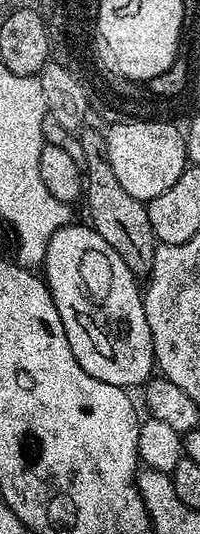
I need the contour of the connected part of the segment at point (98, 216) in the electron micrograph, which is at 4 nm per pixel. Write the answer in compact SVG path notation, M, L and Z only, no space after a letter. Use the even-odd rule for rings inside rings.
M103 130L79 132L82 145L82 174L84 177L83 198L88 198L88 215L90 225L126 261L126 265L137 277L146 277L154 265L154 253L158 246L154 229L150 229L150 217L147 206L141 200L130 197L126 189L122 189L118 177L114 177L114 169L110 165L108 156L108 141Z

